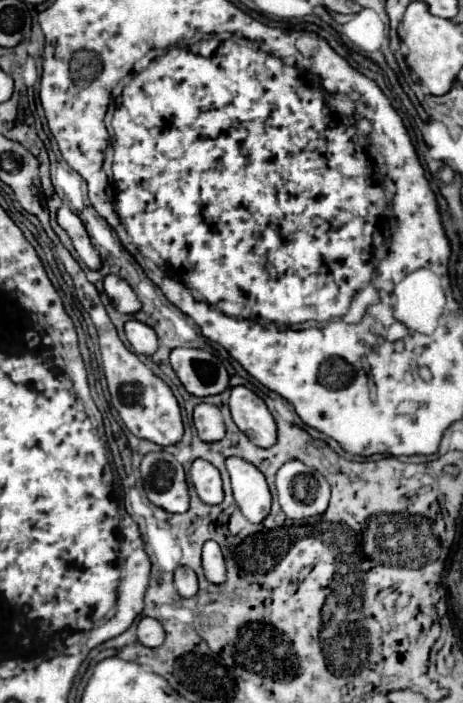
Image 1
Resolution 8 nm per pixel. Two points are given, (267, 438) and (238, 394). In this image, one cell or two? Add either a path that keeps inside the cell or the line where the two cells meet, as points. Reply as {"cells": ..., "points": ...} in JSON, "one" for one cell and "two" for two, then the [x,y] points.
{"cells":"one","points":[[235,399]]}

